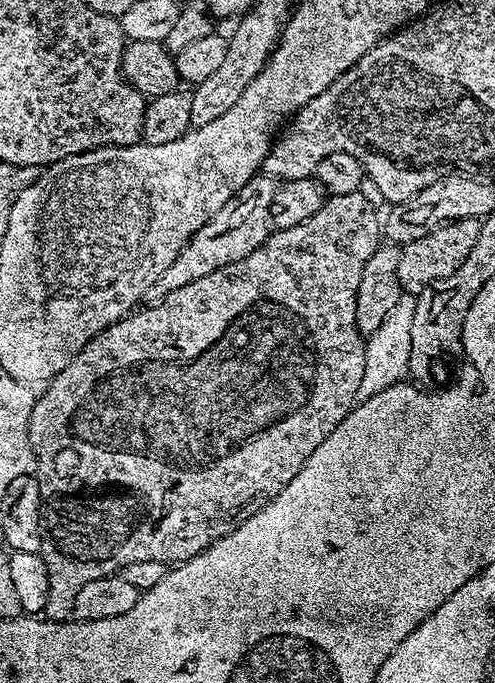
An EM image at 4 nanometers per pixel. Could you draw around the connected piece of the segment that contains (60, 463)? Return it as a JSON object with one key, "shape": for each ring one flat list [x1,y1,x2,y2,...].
{"shape":[[363,191,342,194,341,196,329,195,324,201,322,210,318,210,318,214,306,218,306,222,298,222,298,226,273,231,268,239,255,248,246,258,242,258,238,262,230,262,230,266,222,266,222,270,214,270,214,274,206,274,206,278,198,278,198,282,190,282,178,290,161,295,159,297,161,300,153,308,141,307,139,310,125,316,123,320,119,320,118,323,111,324,109,328,104,328,90,342,86,342,84,349,68,363,66,370,58,373,53,380,47,381,46,387,43,389,45,392,42,394,40,392,35,397,35,404,28,416,27,432,30,446,33,448,34,455,36,455,34,475,37,484,40,485,40,503,42,505,42,531,44,537,42,538,39,553,44,557,46,574,50,578,50,594,46,598,46,606,43,610,43,615,47,619,69,619,74,610,74,598,78,598,78,590,82,590,82,586,86,586,86,582,95,582,97,578,115,576,121,570,128,570,124,568,130,567,131,564,175,566,180,561,188,560,202,550,206,550,218,538,230,534,246,518,253,516,263,504,273,500,291,482,294,474,298,474,298,470,302,470,306,458,310,458,310,454,314,454,314,450,318,450,318,446,322,446,322,442,334,431,338,426,338,422,342,422,342,418,346,418,346,414,352,411,360,395,362,374,366,370,366,354,364,353,366,340,356,321,358,286,362,282,362,270,366,270,366,262,370,262,370,254,374,254,374,250,380,247,382,243,381,213,380,216,376,213,375,206,364,195]]}

